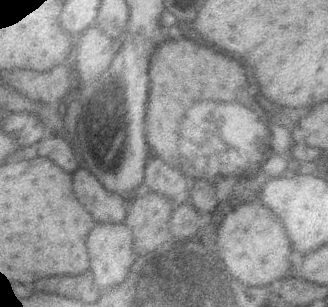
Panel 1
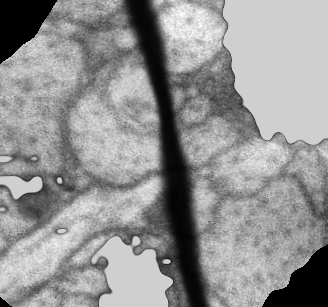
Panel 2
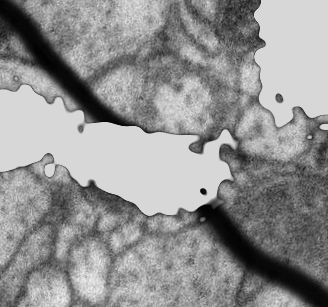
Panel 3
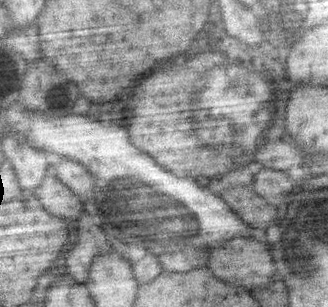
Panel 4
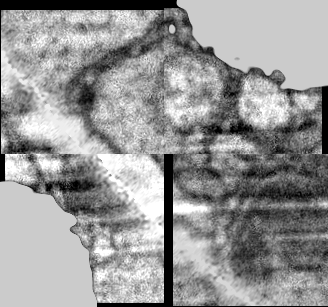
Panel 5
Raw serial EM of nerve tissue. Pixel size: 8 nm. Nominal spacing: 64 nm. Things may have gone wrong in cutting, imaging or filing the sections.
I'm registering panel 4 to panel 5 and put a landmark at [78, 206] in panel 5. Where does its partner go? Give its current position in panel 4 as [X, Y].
[118, 227]

